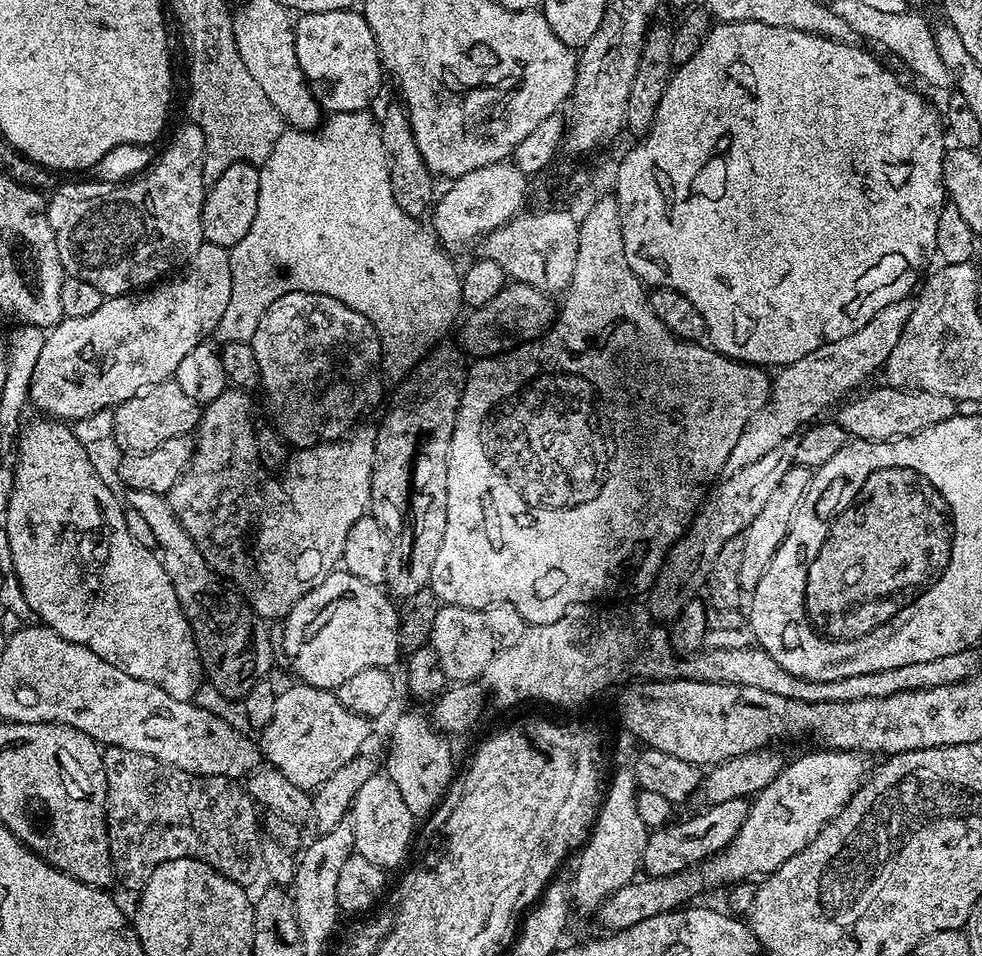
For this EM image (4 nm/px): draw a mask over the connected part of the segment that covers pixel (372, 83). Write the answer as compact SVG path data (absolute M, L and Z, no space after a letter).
M343 8L342 10L322 10L321 12L303 13L295 21L296 53L300 69L310 82L321 80L328 87L328 93L322 96L322 104L329 113L363 112L368 103L376 96L380 88L380 79L385 79L386 73L382 67L380 48L376 44L374 30L368 25L368 19L363 11Z

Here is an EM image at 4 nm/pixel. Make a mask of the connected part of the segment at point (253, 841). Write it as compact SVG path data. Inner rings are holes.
M108 746L103 749L102 755L104 758L104 769L106 770L106 782L108 783L108 841L110 842L110 854L112 855L112 871L118 884L120 880L122 887L139 890L147 884L150 874L154 874L154 870L158 870L158 866L178 858L201 860L204 864L209 864L218 874L230 878L230 882L235 884L251 886L256 879L261 879L264 863L262 862L262 846L260 845L262 824L258 816L256 820L258 808L247 791L241 785L240 788L236 785L239 783L235 779L227 776L195 776L186 770L178 770L166 762L158 762L158 758L150 758L146 754L138 754L134 750L126 750L125 748Z

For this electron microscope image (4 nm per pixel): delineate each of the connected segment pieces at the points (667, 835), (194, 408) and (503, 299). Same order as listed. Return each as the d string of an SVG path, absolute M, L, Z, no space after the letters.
M746 798L728 799L726 802L711 805L706 812L680 821L676 828L666 826L655 829L643 856L642 868L647 877L666 877L680 873L686 868L695 867L715 853L721 852L737 836L748 817L751 805Z
M175 379L163 380L153 388L145 388L137 396L116 405L111 439L125 453L148 452L163 446L170 438L186 436L197 431L202 406L188 397Z
M511 281L490 301L473 309L464 324L464 338L475 357L501 355L504 351L543 335L555 319L551 295L532 284Z

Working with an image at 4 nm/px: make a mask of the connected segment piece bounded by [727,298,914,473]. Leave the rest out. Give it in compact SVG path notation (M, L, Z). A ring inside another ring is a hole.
M908 298L894 302L886 306L886 310L874 314L874 318L870 318L862 330L854 330L850 338L838 338L838 342L830 342L814 350L814 354L798 358L798 362L783 365L777 371L780 373L774 376L767 404L758 410L758 414L754 414L754 418L742 430L742 438L738 438L738 446L734 446L728 459L727 471L734 473L752 462L758 462L764 454L770 454L776 446L782 446L782 442L793 439L805 426L823 417L820 415L831 404L839 405L845 397L855 393L855 388L867 376L879 373L887 364L894 346L898 346L898 338L902 338L906 322L910 322L913 307L913 301Z

